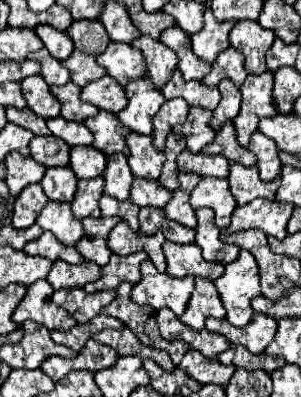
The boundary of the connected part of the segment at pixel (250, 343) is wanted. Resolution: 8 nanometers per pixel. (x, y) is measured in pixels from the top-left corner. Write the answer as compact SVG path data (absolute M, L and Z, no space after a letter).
M255 312L251 322L243 328L233 326L229 320L215 320L215 318L207 318L205 320L205 328L211 332L219 332L225 334L229 342L233 344L243 344L247 350L251 350L253 354L261 354L265 350L265 346L271 342L271 338L275 336L277 330L277 320Z

